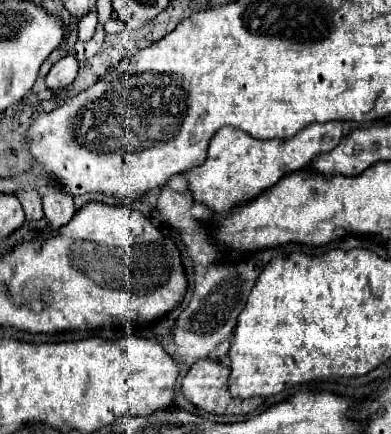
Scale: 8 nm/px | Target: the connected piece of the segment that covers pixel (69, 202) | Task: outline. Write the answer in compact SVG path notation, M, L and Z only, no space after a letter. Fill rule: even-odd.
M56 184L46 186L46 190L42 194L42 206L44 206L44 216L48 218L52 228L60 228L60 226L68 224L76 212L72 194L64 192Z

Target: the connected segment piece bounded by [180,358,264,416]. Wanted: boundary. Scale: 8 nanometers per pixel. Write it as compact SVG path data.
M202 358L200 362L194 362L190 366L188 374L182 380L180 390L198 410L210 414L244 416L264 402L262 398L250 398L250 400L232 398L228 394L226 380L228 380L228 366Z

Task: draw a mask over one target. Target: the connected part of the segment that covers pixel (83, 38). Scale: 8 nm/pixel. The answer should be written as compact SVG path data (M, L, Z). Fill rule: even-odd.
M90 12L90 14L86 14L86 16L80 20L80 24L78 24L78 40L80 40L80 42L88 42L88 40L92 38L94 28L96 28L96 22L98 22L96 12Z

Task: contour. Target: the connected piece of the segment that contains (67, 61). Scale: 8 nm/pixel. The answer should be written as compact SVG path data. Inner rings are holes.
M68 54L68 56L60 58L60 60L50 68L50 72L48 72L48 76L46 76L46 86L48 86L52 92L58 92L58 90L70 86L70 84L74 82L76 74L78 74L78 60L76 60L72 54Z

